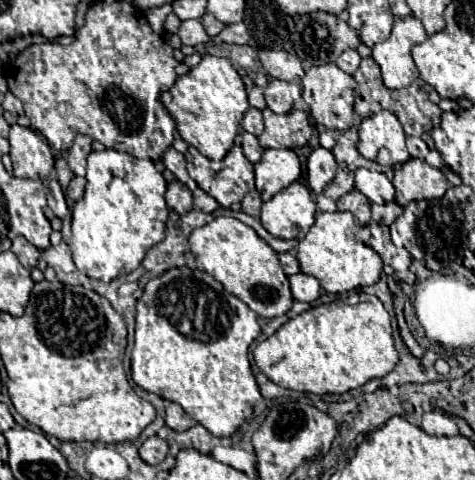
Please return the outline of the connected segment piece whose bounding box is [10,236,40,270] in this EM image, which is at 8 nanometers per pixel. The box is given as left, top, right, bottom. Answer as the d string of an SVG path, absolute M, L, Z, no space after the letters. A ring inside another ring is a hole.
M18 236L16 240L12 240L12 248L10 248L10 250L16 254L16 258L20 260L20 264L22 264L26 270L32 270L32 268L38 264L40 252L38 252L32 244L28 244L22 236ZM34 254L36 254L36 264L34 264Z

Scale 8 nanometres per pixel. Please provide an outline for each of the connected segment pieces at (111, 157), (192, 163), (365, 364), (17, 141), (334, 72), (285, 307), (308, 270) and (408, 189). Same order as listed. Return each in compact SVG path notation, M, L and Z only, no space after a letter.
M116 150L92 152L88 156L86 180L88 180L86 192L72 210L70 250L74 256L74 264L82 274L102 280L102 282L112 282L114 278L136 270L146 250L158 244L160 240L164 240L164 230L166 230L166 220L168 220L168 206L164 200L166 180L154 168L152 160L138 160L134 156L128 156Z
M188 146L188 152L184 156L186 156L186 170L190 178L194 178L198 186L204 192L208 192L212 198L216 198L218 204L224 208L230 208L234 202L240 202L244 194L254 188L254 164L244 156L244 150L240 146L232 146L230 152L218 162L202 156L194 146Z
M350 292L346 298L302 312L260 342L252 354L274 384L312 394L348 392L372 378L386 376L398 364L390 314L376 296L364 292Z
M14 124L10 130L10 158L14 176L44 180L54 170L54 156L48 142L34 130Z
M334 62L324 64L324 66L312 66L304 80L302 80L302 98L306 100L312 118L318 124L324 124L330 130L346 130L352 126L352 114L354 114L354 88L356 88L356 80L346 74L344 70L340 70Z
M218 216L212 222L196 228L190 234L190 252L196 262L214 276L222 286L248 304L258 316L274 318L284 316L292 308L292 292L288 276L284 274L278 254L256 234L254 228L232 216Z
M318 212L314 226L296 248L296 258L302 272L314 276L326 292L342 294L354 288L372 286L380 280L382 260L376 256L376 252L372 252L372 248L354 238L354 228L356 220L352 212Z
M414 158L396 168L392 184L396 188L396 202L400 206L412 201L441 199L450 188L450 182L438 168Z

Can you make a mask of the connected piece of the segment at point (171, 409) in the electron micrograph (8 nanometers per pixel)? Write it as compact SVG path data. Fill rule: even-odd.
M166 402L166 426L176 432L184 432L192 426L192 418L182 410L180 404Z

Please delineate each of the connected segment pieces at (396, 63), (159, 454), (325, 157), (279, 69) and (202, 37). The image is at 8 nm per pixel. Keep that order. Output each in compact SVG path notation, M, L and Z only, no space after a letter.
M404 16L394 20L392 34L384 42L378 42L372 50L372 58L382 70L386 88L404 88L420 76L410 50L426 38L428 34L418 18Z
M150 436L142 446L140 446L140 458L148 464L160 464L166 454L168 454L168 444L160 436Z
M318 146L310 154L306 170L308 170L308 186L312 188L314 194L320 194L334 180L336 170L338 170L338 164L336 164L332 150Z
M258 50L258 58L266 74L278 80L296 82L304 72L300 60L286 50Z
M184 20L180 24L178 36L180 36L182 44L186 44L186 46L196 46L200 42L208 42L210 40L210 36L206 34L204 26L200 24L200 20Z

